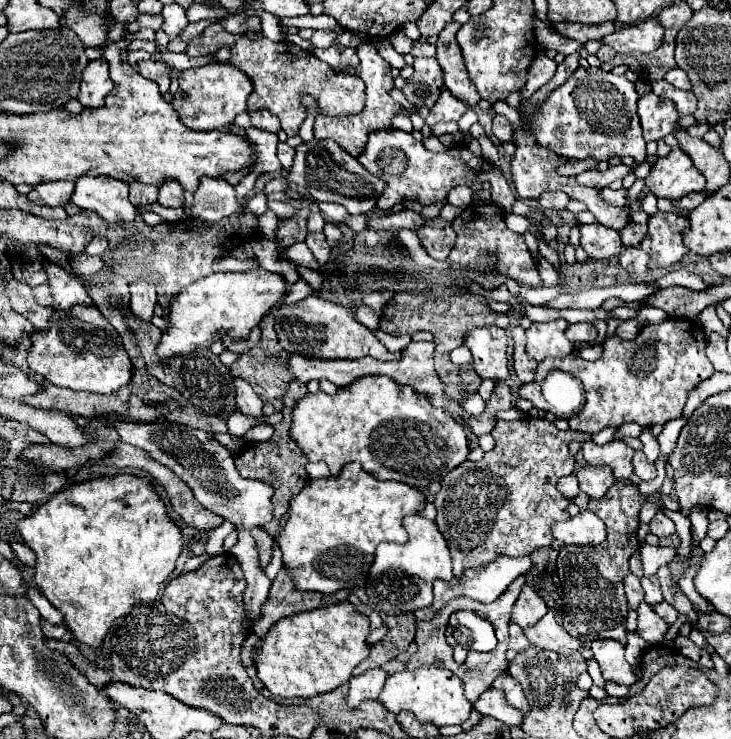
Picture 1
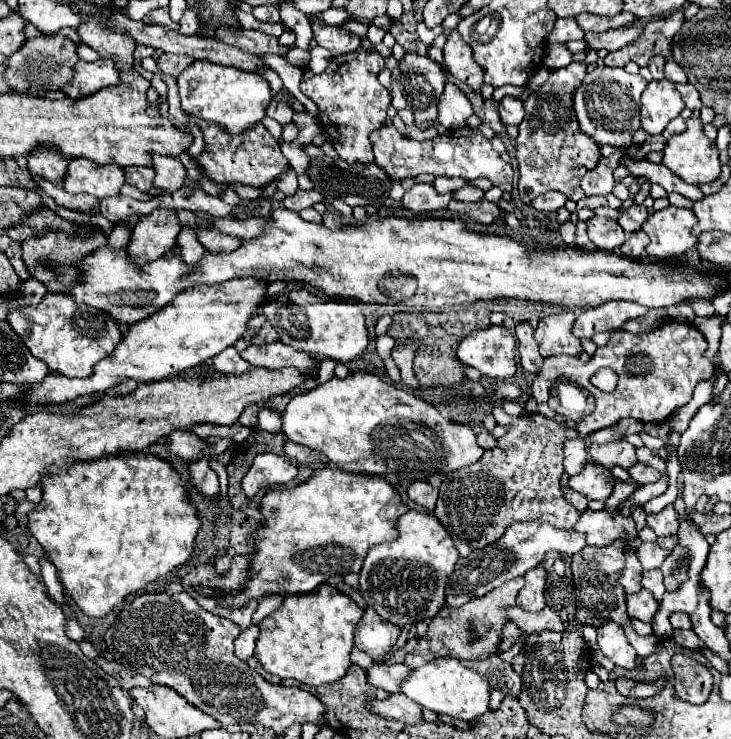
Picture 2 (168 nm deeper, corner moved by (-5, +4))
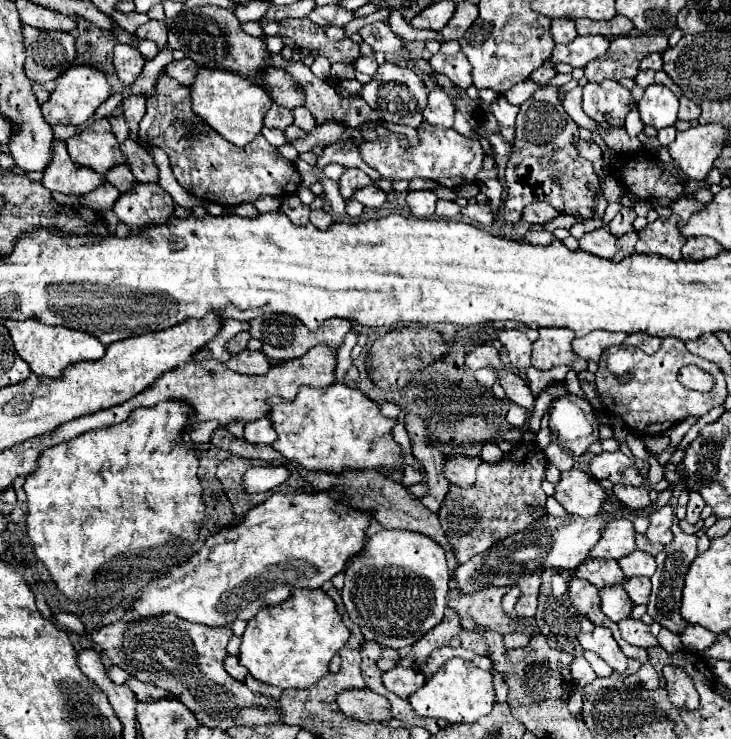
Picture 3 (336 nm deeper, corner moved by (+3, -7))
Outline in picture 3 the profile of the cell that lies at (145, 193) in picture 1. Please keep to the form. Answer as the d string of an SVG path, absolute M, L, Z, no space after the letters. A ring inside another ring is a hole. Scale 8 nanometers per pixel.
M120 165L120 167L112 167L112 171L106 173L106 179L120 191L120 193L126 193L134 187L136 183L136 177L132 175L130 167L128 165Z

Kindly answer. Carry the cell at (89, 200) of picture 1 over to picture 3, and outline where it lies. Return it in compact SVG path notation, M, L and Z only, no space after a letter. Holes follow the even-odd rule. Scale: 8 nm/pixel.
M56 139L56 151L52 163L44 169L42 185L48 191L58 191L66 195L86 195L106 183L106 177L90 167L74 163L60 139Z

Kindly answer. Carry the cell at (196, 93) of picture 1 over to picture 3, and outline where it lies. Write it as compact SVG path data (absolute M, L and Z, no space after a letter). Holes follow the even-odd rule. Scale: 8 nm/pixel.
M208 67L198 69L198 75L190 85L190 97L192 97L192 111L204 123L208 123L218 135L222 135L236 147L244 147L260 133L260 129L264 127L262 123L264 115L272 107L272 99L268 97L268 93L262 91L262 87L250 83L248 79L232 71L220 71Z

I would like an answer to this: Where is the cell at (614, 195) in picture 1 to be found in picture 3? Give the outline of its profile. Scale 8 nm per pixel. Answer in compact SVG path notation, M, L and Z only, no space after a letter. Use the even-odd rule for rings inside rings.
M560 213L556 219L548 221L548 223L544 225L544 229L548 229L548 231L554 231L556 227L564 227L564 229L570 229L574 223L580 223L580 221L584 221L580 215L566 215L566 213Z

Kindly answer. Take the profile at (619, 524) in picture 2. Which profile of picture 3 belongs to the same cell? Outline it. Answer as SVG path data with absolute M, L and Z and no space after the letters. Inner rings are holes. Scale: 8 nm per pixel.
M628 519L610 521L604 527L598 543L592 547L590 557L592 559L620 559L630 555L636 549L634 533L636 531L632 527L632 521Z

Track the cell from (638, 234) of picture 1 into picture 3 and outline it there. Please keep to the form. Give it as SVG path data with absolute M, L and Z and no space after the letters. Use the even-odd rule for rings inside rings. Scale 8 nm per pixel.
M622 207L622 211L610 221L608 229L610 229L610 233L612 233L614 237L622 237L622 235L634 231L634 227L632 227L634 219L636 219L634 209L632 209L632 207Z

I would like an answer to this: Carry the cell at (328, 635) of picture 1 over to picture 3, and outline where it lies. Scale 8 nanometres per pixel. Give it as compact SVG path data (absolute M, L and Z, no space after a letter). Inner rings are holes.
M300 589L280 607L260 611L256 619L248 621L238 659L258 681L282 689L306 689L330 673L330 659L344 647L348 635L350 629L322 589Z

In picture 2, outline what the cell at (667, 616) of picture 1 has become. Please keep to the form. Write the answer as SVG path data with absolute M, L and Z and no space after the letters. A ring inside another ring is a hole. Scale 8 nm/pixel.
M674 612L670 616L670 624L672 624L672 628L682 628L682 630L690 630L692 628L690 616L686 612Z

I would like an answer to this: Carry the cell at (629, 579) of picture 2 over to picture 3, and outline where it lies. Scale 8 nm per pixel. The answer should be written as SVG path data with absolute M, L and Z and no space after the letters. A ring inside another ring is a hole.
M584 559L580 567L576 569L576 575L590 581L594 587L604 589L612 585L622 585L626 583L626 577L614 559Z

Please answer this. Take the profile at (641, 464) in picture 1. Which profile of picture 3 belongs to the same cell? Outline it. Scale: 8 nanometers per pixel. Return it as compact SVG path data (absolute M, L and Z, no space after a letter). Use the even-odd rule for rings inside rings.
M614 485L612 491L614 491L614 495L618 497L620 503L624 503L626 507L636 509L636 511L640 511L640 509L644 509L644 507L648 507L652 503L650 501L650 493L648 493L648 489L644 485L640 485L640 487L634 487L634 485Z

